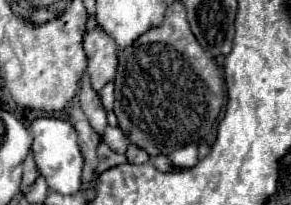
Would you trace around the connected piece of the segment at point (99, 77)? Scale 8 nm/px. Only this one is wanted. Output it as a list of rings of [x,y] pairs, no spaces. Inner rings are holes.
[[[97,28],[85,34],[83,50],[89,60],[87,72],[91,76],[91,86],[95,92],[99,92],[107,82],[115,78],[115,68],[117,68],[115,40],[107,36],[101,28]]]

